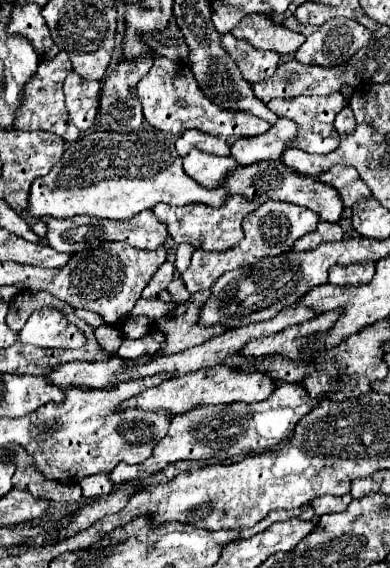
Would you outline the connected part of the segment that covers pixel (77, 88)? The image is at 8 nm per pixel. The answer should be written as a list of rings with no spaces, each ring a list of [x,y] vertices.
[[[70,72],[64,82],[64,94],[72,122],[82,132],[90,130],[94,126],[94,118],[98,112],[100,82],[90,82],[80,78],[76,72]]]

